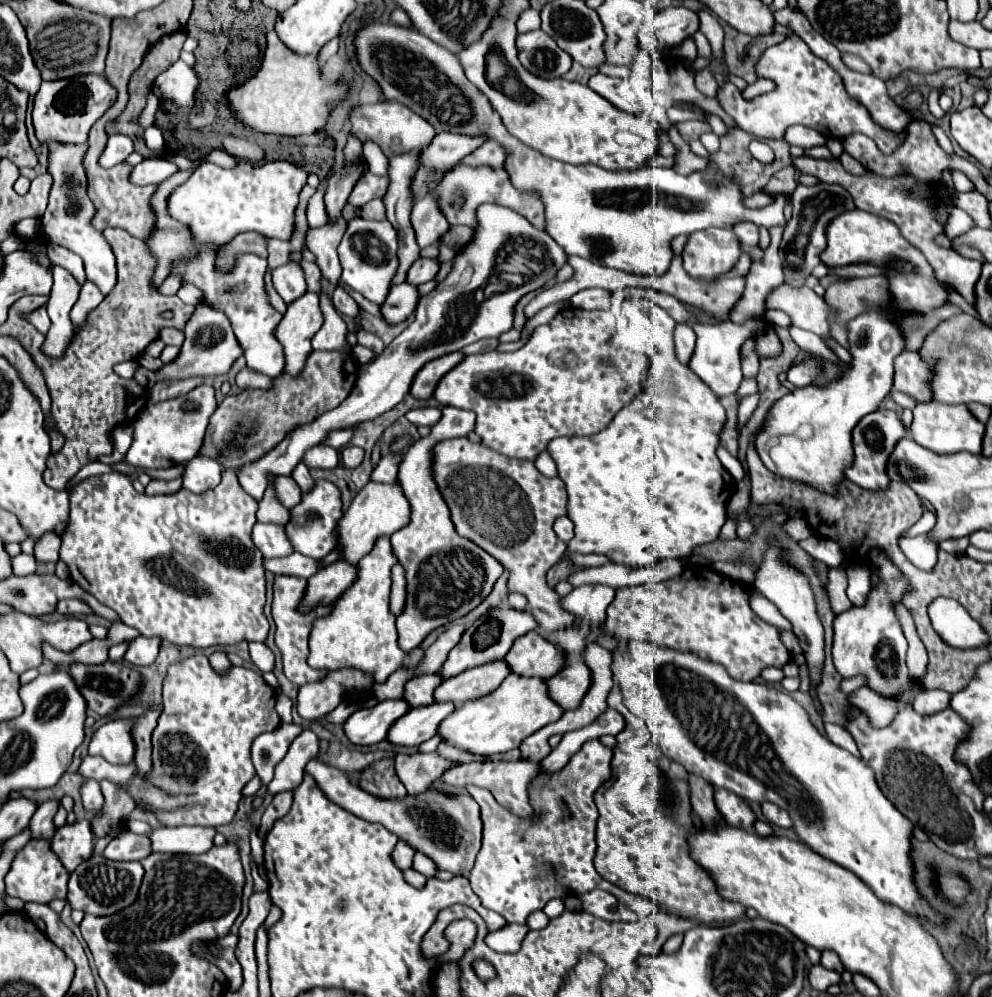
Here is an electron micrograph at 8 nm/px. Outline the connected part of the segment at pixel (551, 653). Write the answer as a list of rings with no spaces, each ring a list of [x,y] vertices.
[[[532,630],[516,640],[506,656],[506,662],[516,674],[548,680],[564,668],[566,654],[554,642]]]

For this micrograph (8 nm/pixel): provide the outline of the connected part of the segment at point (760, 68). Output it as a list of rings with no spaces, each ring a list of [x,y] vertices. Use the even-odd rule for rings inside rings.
[[[788,36],[784,42],[768,48],[756,62],[756,76],[772,80],[776,90],[760,94],[752,100],[742,100],[741,91],[728,81],[716,94],[718,104],[736,120],[736,124],[756,138],[784,138],[788,126],[802,124],[832,138],[844,138],[860,132],[872,138],[882,154],[892,154],[908,135],[907,129],[894,134],[884,132],[878,124],[872,124],[868,110],[848,96],[840,74],[826,60],[814,56],[800,36]]]

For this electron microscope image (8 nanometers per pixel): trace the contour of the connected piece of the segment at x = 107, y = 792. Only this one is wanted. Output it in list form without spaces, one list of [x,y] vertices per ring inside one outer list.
[[[110,780],[100,782],[102,792],[104,792],[104,812],[100,816],[92,816],[92,830],[100,838],[102,834],[108,834],[110,830],[116,830],[118,822],[126,820],[130,812],[136,808],[134,798],[126,790],[126,786],[114,784]]]

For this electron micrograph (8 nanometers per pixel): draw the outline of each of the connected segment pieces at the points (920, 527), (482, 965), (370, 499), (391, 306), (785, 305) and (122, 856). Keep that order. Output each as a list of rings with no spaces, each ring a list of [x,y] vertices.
[[[924,512],[924,516],[904,533],[904,537],[915,537],[920,536],[920,534],[926,534],[934,524],[934,516],[932,512]]]
[[[477,960],[473,963],[473,968],[477,974],[477,976],[483,980],[488,981],[495,977],[496,971],[494,967],[485,960]]]
[[[368,482],[358,496],[352,500],[352,506],[346,510],[344,518],[338,524],[340,534],[340,546],[344,546],[344,560],[358,562],[364,554],[368,554],[376,542],[376,538],[382,534],[390,536],[404,528],[410,522],[410,502],[404,496],[402,486],[396,484],[382,484],[382,482]]]
[[[408,282],[392,286],[392,292],[388,294],[388,300],[384,302],[384,308],[382,308],[384,320],[388,324],[402,322],[404,318],[408,318],[416,310],[418,300],[420,300],[418,286],[408,284]]]
[[[788,282],[780,284],[778,288],[774,288],[764,302],[766,310],[784,310],[786,314],[792,316],[794,326],[802,328],[802,330],[810,330],[814,334],[818,334],[820,338],[830,336],[828,330],[828,306],[824,302],[824,298],[820,298],[818,294],[814,294],[814,290],[806,288],[806,286],[792,286]]]
[[[130,830],[114,838],[104,850],[104,856],[110,860],[142,860],[150,854],[152,854],[150,838],[134,834]]]

